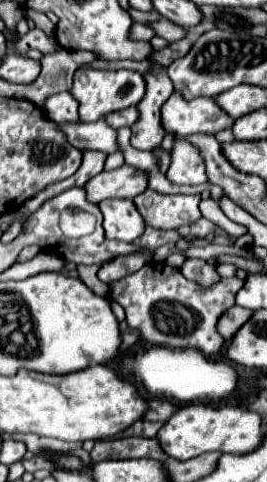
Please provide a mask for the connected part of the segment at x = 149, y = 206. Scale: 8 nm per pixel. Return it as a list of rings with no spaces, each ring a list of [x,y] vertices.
[[[147,189],[145,193],[141,193],[133,199],[133,203],[137,205],[145,223],[155,229],[177,229],[179,225],[189,225],[189,223],[197,221],[201,217],[199,201],[201,201],[201,195],[163,195],[153,189]]]

